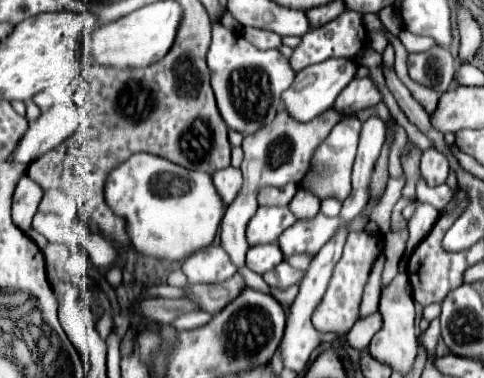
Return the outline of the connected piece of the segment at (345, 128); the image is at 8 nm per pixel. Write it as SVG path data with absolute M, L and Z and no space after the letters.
M342 118L330 132L330 138L326 138L326 142L322 142L322 146L318 148L318 154L314 154L314 164L310 166L306 178L300 182L302 188L314 192L320 200L332 196L338 200L344 200L352 186L350 186L350 172L352 172L352 164L356 158L356 148L358 148L358 138L360 138L360 130L362 130L362 122L358 118Z

